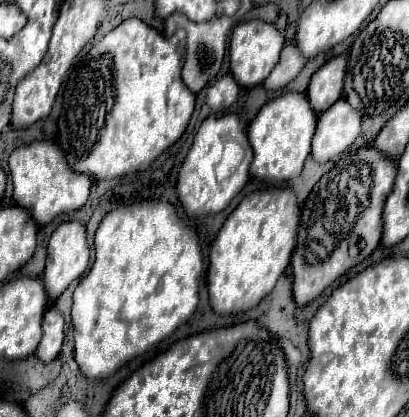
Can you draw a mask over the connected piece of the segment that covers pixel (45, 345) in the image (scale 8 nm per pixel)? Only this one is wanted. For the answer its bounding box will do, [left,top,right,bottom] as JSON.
[36,307,64,363]

